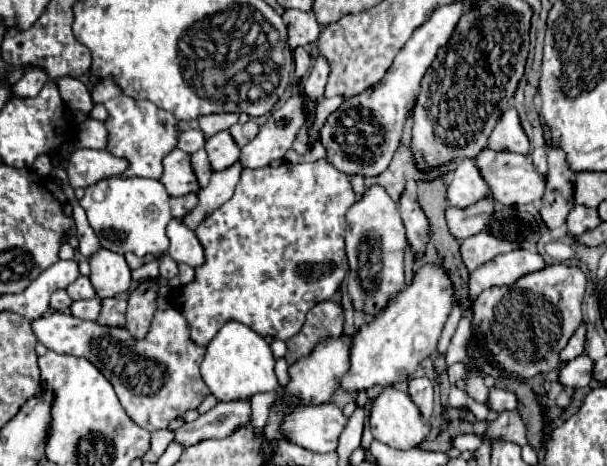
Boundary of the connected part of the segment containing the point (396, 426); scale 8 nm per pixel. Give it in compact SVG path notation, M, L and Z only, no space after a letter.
M385 387L371 403L369 409L369 427L377 441L393 447L393 449L413 449L429 435L429 425L419 415L419 409L411 401L409 393L403 393L395 387Z

